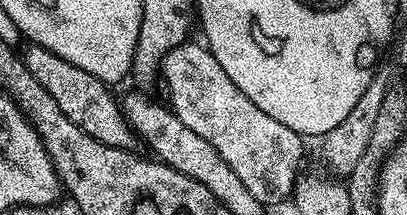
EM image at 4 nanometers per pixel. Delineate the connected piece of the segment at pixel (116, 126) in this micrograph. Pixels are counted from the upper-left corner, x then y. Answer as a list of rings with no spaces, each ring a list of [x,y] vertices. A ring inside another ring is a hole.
[[[29,44],[24,47],[23,61],[27,72],[47,88],[51,100],[59,104],[59,109],[71,124],[83,128],[87,136],[95,136],[99,144],[107,144],[111,148],[120,150],[133,150],[135,144],[135,135],[129,126],[129,121],[123,116],[120,101],[115,97],[110,87],[103,80],[91,76],[91,72],[83,72],[83,68],[75,68],[75,64],[67,64],[55,52],[43,48],[40,44]]]

